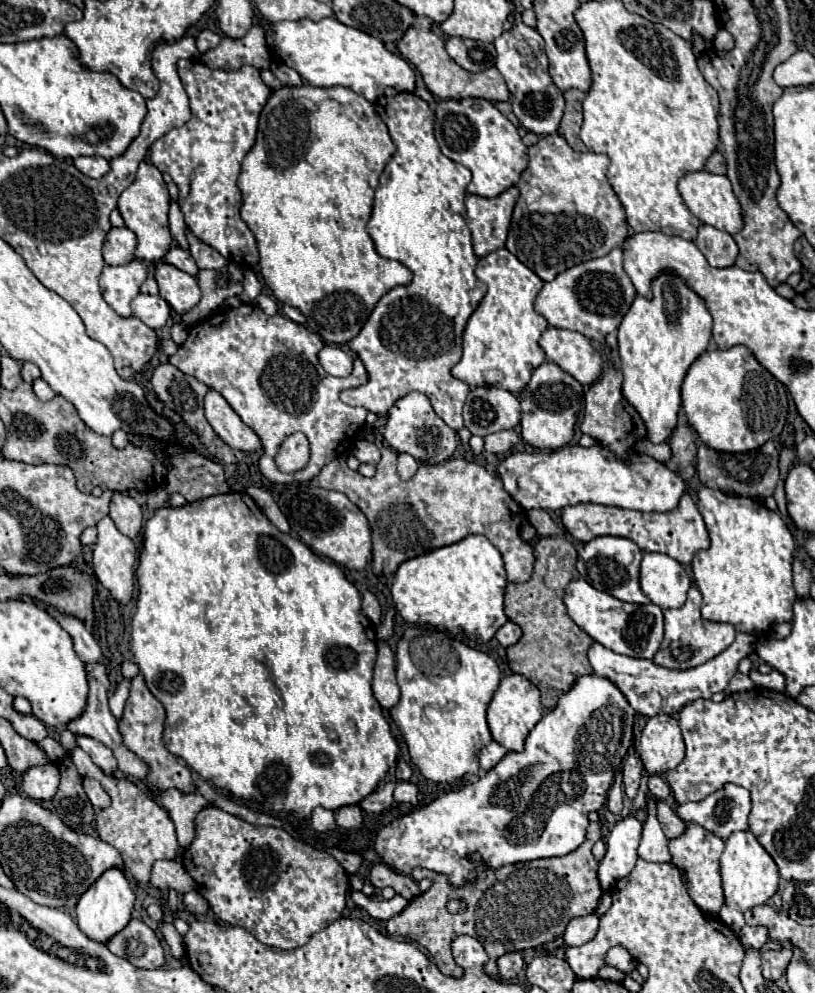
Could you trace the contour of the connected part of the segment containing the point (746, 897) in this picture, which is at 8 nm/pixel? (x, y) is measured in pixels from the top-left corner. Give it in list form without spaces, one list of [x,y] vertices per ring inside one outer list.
[[[749,831],[733,833],[725,841],[725,851],[721,855],[721,885],[723,885],[725,903],[723,903],[719,915],[721,915],[723,923],[727,923],[731,929],[745,927],[743,913],[747,909],[767,903],[777,893],[777,889],[779,889],[777,865],[773,863],[771,855],[759,845],[759,841]]]

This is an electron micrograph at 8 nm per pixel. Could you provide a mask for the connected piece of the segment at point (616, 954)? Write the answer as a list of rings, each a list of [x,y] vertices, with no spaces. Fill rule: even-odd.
[[[613,947],[609,953],[607,953],[607,965],[613,965],[615,969],[623,971],[623,973],[631,973],[633,969],[637,969],[637,959],[633,959],[629,955],[629,951],[625,951],[623,947]]]

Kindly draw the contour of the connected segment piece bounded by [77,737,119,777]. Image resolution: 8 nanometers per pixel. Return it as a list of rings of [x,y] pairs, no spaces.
[[[77,737],[77,745],[91,757],[91,761],[107,775],[107,777],[115,777],[119,773],[117,769],[117,759],[113,755],[113,751],[109,747],[105,747],[103,743],[91,739],[91,737]]]

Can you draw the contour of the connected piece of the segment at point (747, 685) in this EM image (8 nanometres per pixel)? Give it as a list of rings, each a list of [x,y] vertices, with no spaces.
[[[737,673],[737,675],[731,679],[731,683],[729,683],[729,687],[725,689],[725,693],[731,695],[731,693],[737,691],[737,687],[743,687],[743,691],[749,691],[749,689],[755,687],[755,683],[749,679],[749,675],[741,675],[741,673]]]

